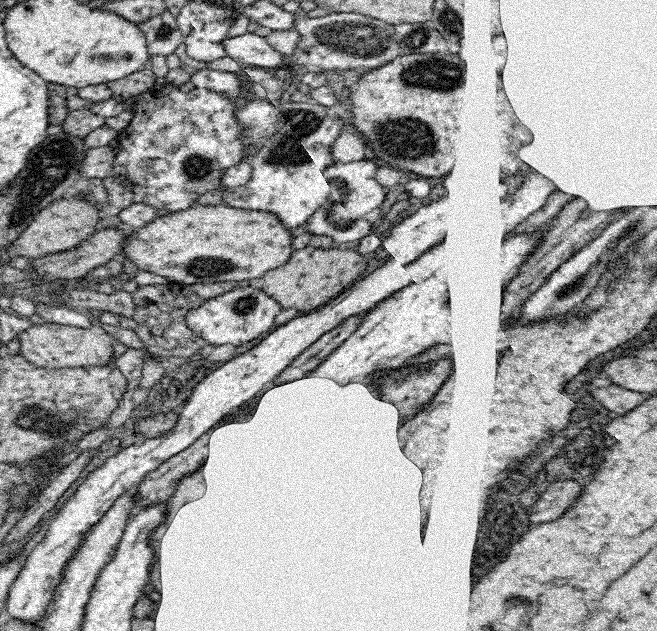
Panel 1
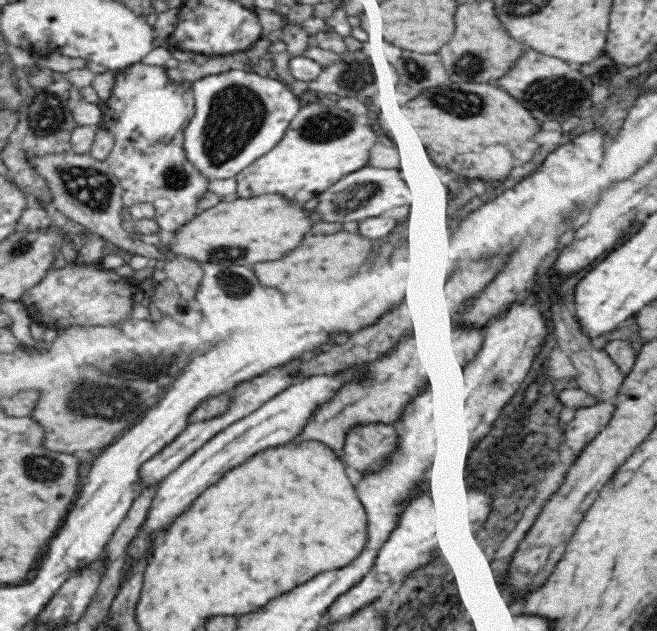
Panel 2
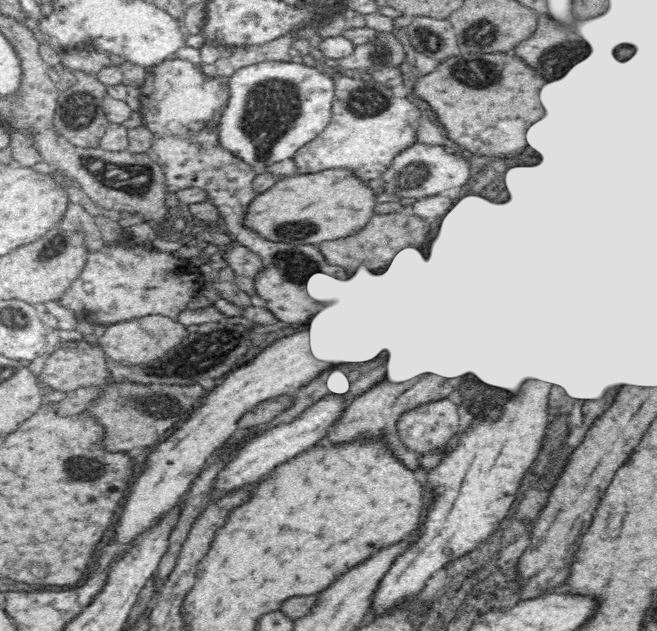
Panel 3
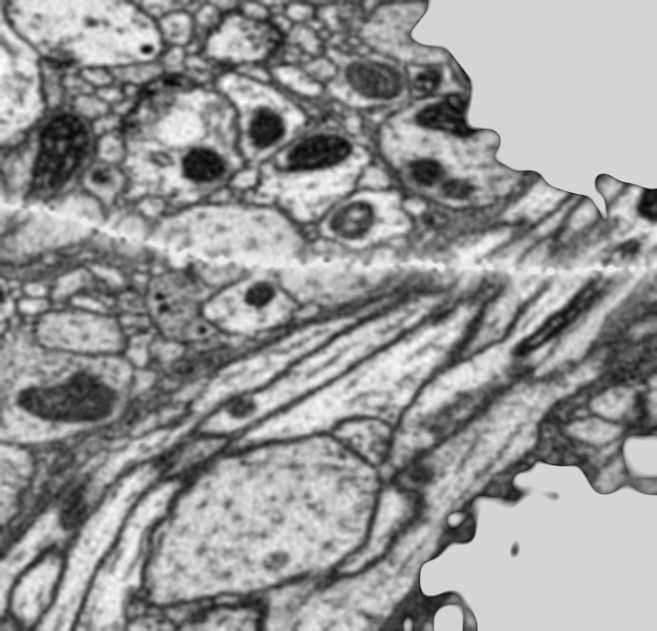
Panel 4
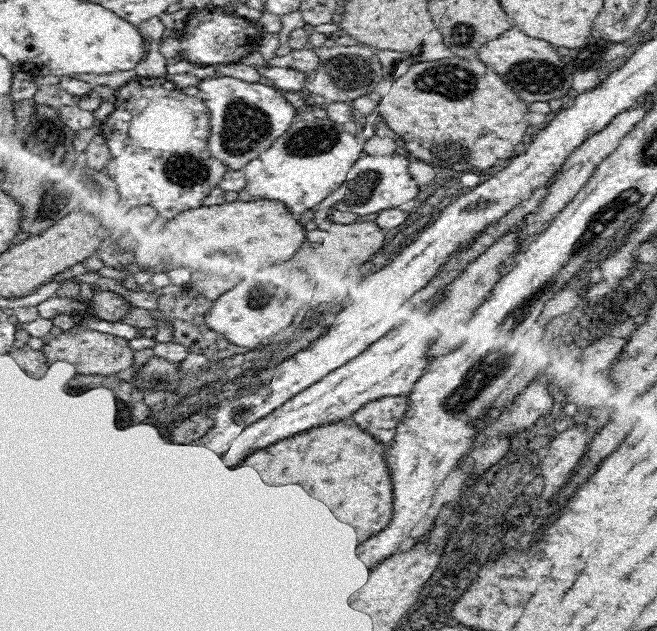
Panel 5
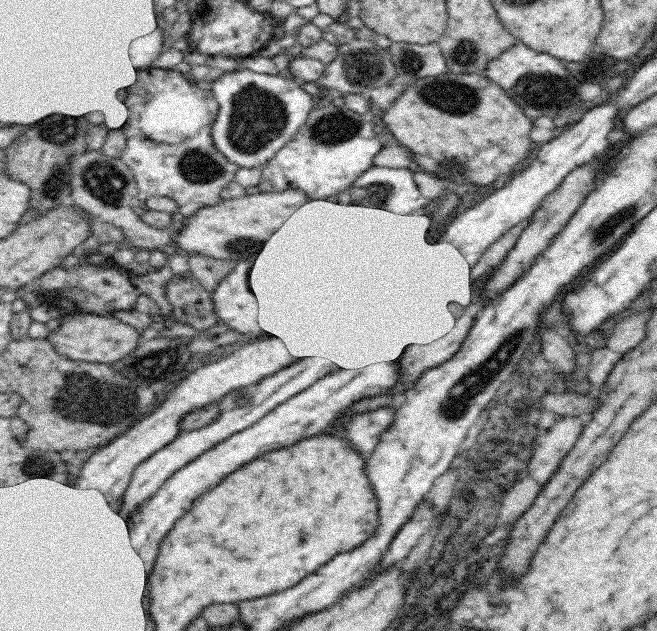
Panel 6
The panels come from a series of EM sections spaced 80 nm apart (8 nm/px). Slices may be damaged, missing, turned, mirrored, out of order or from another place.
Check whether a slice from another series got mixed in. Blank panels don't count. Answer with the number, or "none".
none

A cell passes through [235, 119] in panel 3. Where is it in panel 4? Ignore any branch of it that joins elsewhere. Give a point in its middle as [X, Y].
[268, 119]

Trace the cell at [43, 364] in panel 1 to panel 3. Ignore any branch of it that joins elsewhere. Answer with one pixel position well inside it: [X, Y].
[130, 342]

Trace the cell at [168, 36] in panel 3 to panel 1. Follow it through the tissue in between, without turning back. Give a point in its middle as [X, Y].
[66, 43]

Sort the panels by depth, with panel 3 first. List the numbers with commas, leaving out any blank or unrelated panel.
3, 2, 6, 5, 4, 1

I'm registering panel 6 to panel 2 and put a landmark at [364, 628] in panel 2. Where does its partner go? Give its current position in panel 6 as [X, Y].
[374, 612]

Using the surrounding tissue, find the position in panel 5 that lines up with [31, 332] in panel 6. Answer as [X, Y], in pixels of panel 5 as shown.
[33, 346]

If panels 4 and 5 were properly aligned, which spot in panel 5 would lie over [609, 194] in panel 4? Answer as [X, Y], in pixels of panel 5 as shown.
[606, 146]

